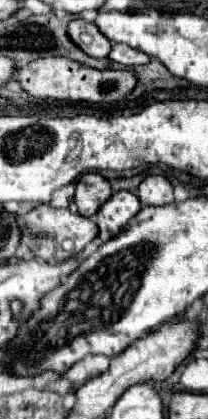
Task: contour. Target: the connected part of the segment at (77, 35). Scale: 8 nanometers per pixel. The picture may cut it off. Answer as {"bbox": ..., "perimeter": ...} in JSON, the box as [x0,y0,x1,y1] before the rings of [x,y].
{"bbox":[69,19,111,59],"perimeter":[[[75,19],[69,23],[69,37],[89,57],[101,59],[107,57],[111,51],[107,37],[93,23],[85,23],[83,19]]]}

